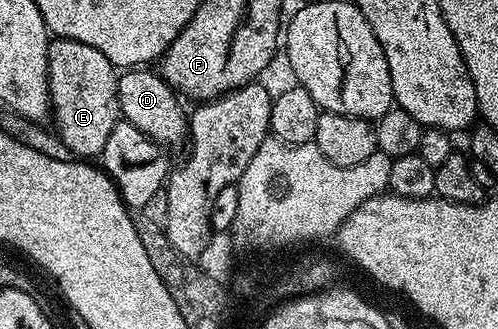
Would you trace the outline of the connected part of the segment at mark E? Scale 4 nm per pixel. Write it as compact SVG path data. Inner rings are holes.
M60 38L50 39L49 42L49 103L51 105L52 123L57 123L55 127L56 135L69 147L70 153L77 158L97 158L100 157L103 146L107 146L107 137L111 135L111 130L115 130L118 120L122 119L121 107L119 106L119 90L117 89L118 69L107 58L107 54L102 54L100 50L95 50L95 46L87 46L87 42L78 40L62 40Z

